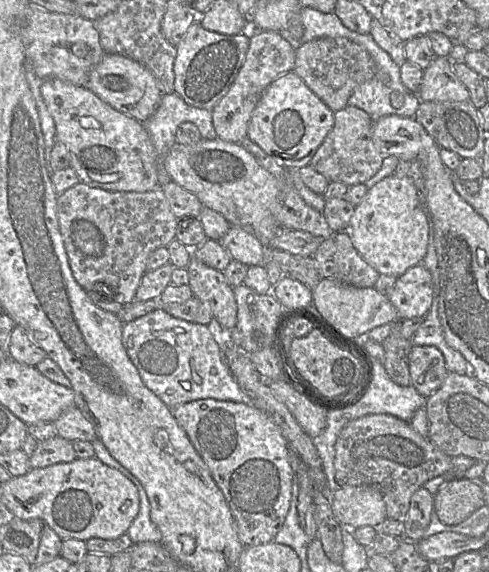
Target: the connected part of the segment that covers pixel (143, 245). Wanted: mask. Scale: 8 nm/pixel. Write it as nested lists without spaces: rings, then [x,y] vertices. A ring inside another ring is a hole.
[[[79,182],[57,197],[57,216],[72,275],[86,291],[102,290],[105,298],[123,305],[133,302],[150,254],[176,239],[178,218],[162,189],[147,192],[108,191]]]

